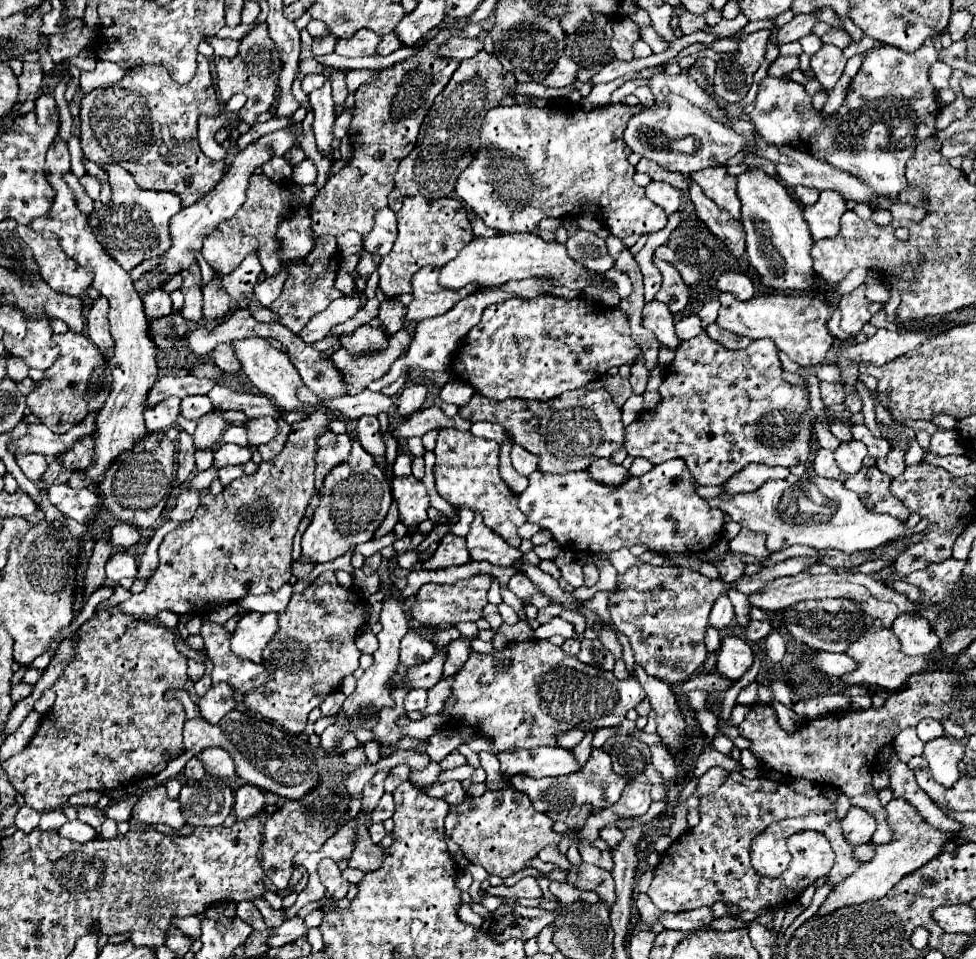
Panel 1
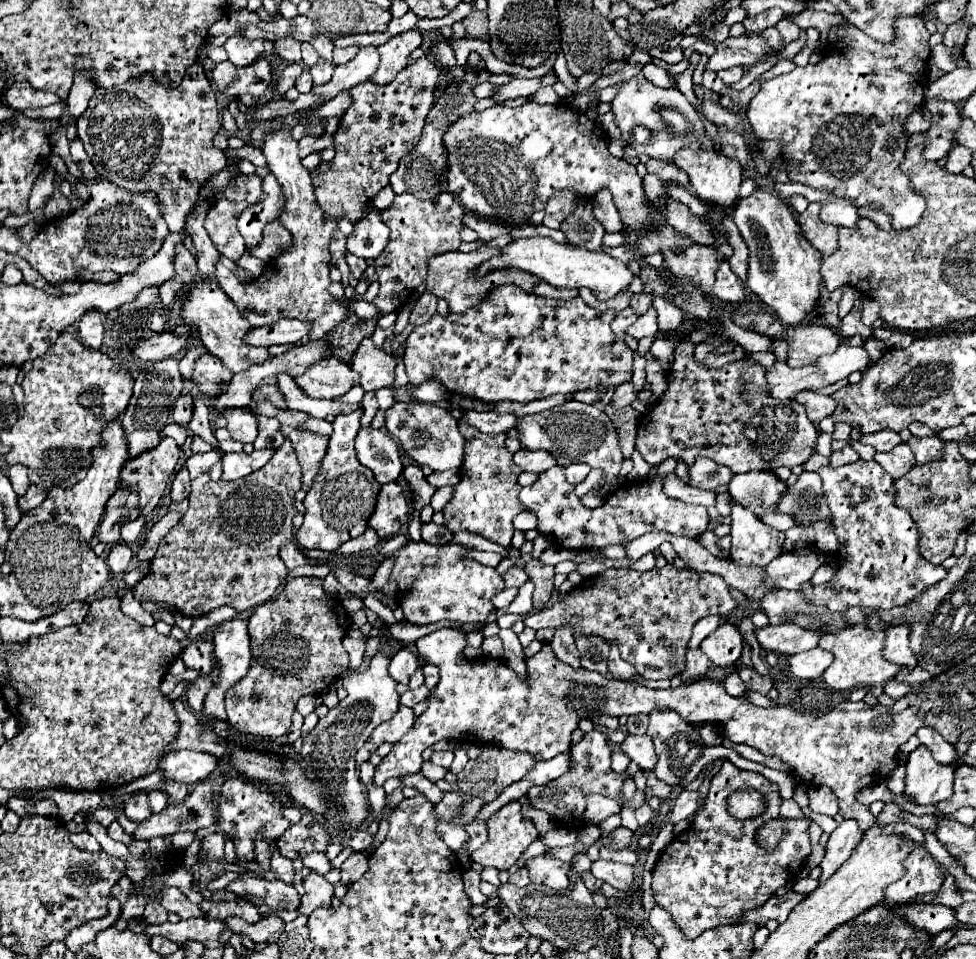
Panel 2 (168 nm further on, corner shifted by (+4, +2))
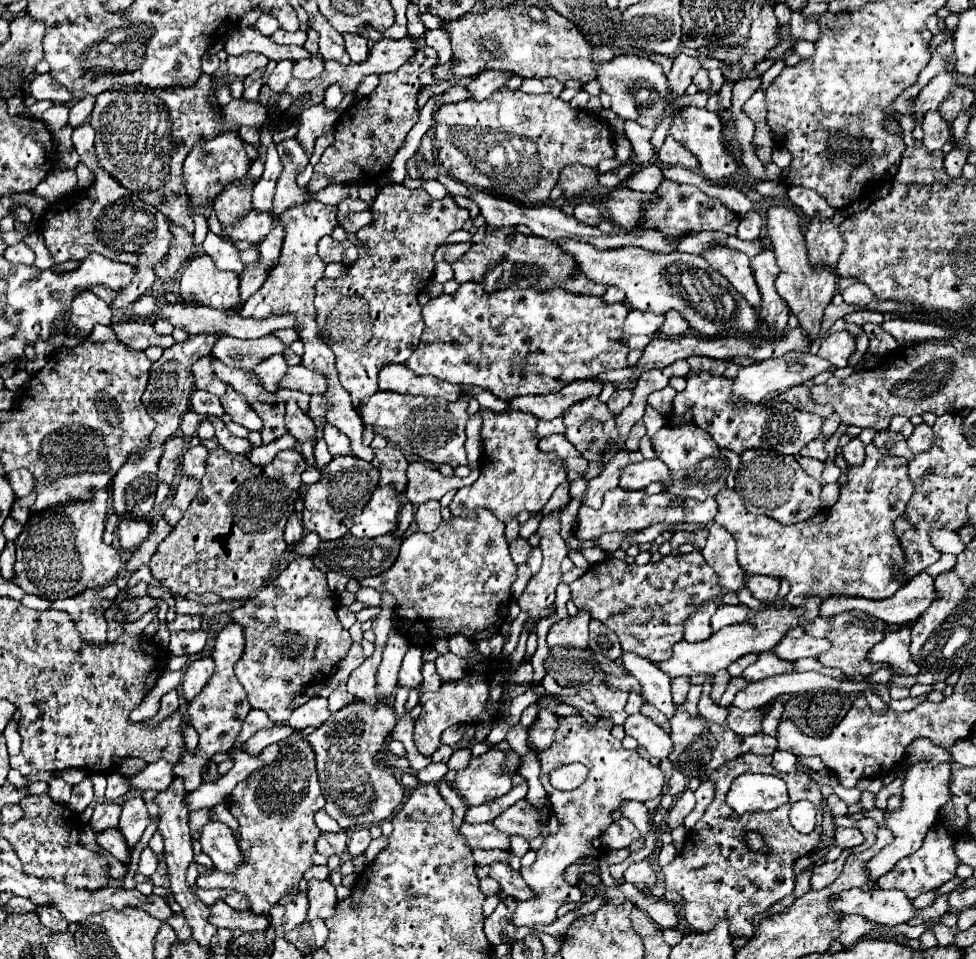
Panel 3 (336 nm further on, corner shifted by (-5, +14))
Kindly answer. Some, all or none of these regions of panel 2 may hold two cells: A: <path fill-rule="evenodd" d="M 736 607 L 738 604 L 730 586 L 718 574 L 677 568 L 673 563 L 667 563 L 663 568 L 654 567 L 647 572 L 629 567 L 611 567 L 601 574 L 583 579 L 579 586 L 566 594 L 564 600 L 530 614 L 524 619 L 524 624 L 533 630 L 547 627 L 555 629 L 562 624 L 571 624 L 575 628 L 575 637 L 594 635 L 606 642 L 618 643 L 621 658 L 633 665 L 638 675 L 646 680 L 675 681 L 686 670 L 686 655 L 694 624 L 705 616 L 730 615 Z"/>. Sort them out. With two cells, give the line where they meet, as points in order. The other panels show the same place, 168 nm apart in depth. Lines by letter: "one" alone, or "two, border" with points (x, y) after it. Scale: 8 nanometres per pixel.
A: one

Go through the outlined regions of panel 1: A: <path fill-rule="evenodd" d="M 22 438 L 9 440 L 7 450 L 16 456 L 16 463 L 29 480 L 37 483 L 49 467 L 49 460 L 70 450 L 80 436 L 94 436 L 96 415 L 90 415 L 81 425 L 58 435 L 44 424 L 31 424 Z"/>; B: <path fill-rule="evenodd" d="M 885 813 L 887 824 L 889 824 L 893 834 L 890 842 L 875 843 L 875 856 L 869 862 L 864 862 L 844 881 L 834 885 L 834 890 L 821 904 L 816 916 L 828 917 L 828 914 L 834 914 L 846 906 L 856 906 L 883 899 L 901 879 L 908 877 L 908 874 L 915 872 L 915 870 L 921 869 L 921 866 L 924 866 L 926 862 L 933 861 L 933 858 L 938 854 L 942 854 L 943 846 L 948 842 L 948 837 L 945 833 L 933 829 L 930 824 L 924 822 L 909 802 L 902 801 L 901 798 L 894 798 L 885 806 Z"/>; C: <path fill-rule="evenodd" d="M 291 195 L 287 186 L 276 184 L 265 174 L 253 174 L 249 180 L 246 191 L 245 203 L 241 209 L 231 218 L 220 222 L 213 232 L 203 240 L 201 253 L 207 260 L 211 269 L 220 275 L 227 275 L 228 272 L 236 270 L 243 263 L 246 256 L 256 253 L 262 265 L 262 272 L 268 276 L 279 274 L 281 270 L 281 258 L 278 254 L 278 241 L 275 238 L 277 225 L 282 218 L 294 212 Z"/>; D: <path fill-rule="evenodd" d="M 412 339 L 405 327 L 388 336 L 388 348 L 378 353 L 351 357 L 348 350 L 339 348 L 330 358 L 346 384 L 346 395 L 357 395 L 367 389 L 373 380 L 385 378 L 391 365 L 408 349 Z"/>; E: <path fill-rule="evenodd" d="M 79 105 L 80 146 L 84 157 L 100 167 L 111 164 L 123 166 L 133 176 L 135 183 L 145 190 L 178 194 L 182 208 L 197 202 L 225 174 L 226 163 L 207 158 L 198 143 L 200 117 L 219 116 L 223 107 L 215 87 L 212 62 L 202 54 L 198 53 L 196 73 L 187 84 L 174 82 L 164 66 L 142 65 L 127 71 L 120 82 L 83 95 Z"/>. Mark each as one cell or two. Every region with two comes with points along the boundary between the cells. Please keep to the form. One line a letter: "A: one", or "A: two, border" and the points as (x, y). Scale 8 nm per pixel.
A: two, border (16, 457), (24, 453), (36, 452), (44, 454), (49, 459)
B: one
C: one
D: one
E: one

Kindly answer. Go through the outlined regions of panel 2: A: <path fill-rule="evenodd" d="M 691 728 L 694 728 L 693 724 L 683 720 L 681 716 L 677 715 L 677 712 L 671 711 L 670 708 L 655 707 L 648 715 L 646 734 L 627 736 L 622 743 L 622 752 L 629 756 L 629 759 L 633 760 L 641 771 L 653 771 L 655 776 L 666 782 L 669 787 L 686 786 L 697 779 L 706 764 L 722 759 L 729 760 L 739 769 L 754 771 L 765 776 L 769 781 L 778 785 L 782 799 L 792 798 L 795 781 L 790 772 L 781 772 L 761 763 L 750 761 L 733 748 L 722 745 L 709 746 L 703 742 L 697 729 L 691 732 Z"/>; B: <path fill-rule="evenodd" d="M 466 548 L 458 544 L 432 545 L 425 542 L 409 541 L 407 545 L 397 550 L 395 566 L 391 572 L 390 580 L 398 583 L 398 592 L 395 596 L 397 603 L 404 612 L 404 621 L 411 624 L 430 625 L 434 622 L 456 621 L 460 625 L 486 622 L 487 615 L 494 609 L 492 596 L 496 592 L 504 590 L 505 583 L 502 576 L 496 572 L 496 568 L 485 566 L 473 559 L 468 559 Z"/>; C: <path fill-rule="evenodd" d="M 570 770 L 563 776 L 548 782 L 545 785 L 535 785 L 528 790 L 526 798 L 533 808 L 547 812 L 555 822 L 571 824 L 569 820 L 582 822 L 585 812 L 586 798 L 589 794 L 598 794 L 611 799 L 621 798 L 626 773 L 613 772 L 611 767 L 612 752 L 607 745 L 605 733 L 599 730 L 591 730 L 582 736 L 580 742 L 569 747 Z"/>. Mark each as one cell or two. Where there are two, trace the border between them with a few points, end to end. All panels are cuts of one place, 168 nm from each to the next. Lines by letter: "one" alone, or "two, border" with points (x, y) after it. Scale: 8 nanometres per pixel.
A: two, border (645, 734), (651, 740), (657, 756), (657, 760), (652, 768), (653, 770)
B: one
C: one

